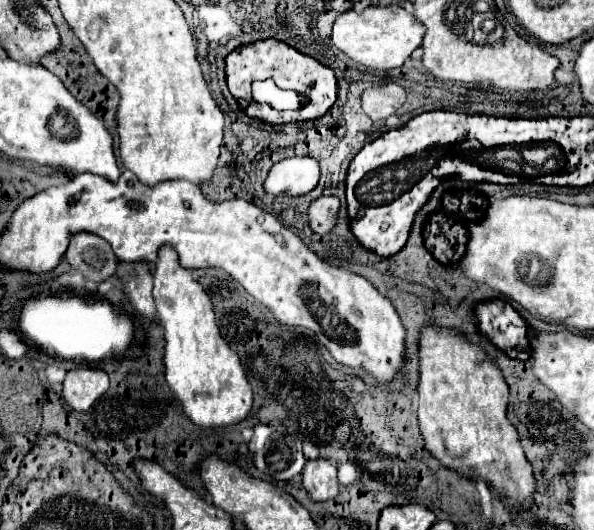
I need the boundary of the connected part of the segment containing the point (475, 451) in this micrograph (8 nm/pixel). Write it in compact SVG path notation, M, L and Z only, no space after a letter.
M424 324L418 340L418 420L430 454L466 476L482 476L506 496L504 504L524 504L536 494L518 432L506 418L508 384L492 356L466 340L458 328Z

